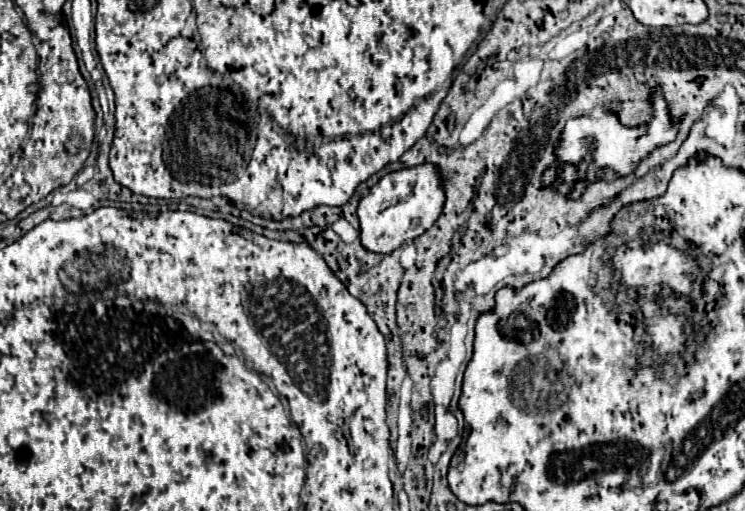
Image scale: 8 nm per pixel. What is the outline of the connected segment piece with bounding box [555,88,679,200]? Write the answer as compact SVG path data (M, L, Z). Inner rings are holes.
M655 88L649 94L649 104L651 104L651 120L641 126L623 126L619 122L619 116L611 110L567 120L563 132L559 134L559 144L555 146L555 160L557 160L557 164L571 164L571 166L583 170L583 174L585 174L583 180L577 180L573 184L571 192L567 194L569 200L579 200L585 194L587 186L597 180L613 180L613 178L623 178L623 176L633 174L635 168L639 166L639 162L645 160L655 148L675 142L679 124L671 116L671 112L667 108L667 100L659 88ZM589 142L595 144L595 150L591 152L591 160L585 160Z

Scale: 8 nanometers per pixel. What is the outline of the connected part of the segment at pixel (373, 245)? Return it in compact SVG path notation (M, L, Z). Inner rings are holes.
M421 164L415 168L405 168L399 172L391 172L375 184L367 196L359 200L357 216L361 224L361 244L369 252L377 254L389 254L403 246L405 242L415 240L425 230L433 226L433 222L439 218L441 208L445 202L445 194L441 190L441 178L431 164ZM391 194L401 194L401 202L395 204Z

